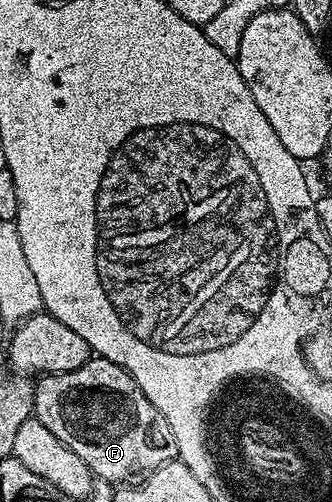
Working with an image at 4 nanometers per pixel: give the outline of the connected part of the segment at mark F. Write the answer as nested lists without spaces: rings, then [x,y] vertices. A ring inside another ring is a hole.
[[[90,358],[83,366],[79,366],[79,370],[42,375],[33,390],[33,416],[43,422],[43,426],[47,426],[47,430],[51,430],[51,434],[55,434],[55,438],[67,446],[67,450],[79,454],[96,479],[105,479],[114,486],[154,472],[160,464],[166,464],[177,455],[175,434],[171,434],[167,418],[163,418],[147,394],[139,390],[128,370],[110,360]]]

